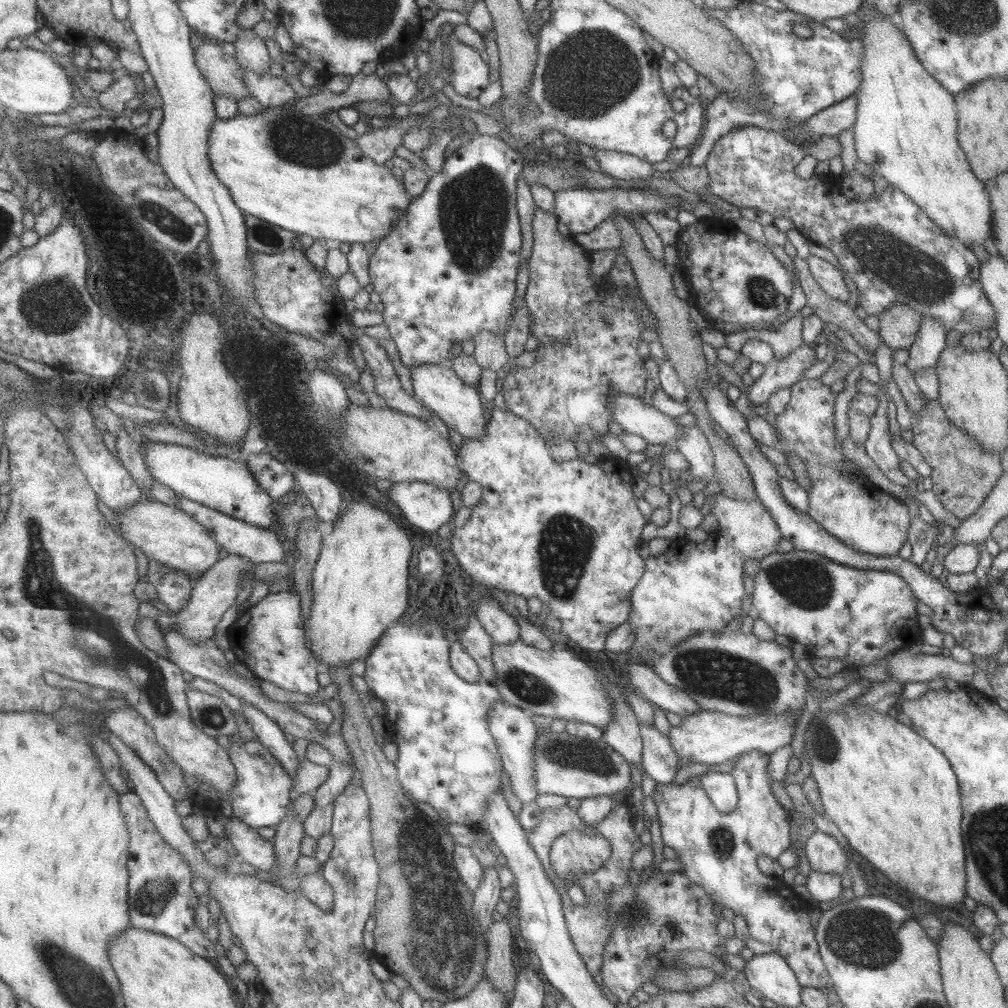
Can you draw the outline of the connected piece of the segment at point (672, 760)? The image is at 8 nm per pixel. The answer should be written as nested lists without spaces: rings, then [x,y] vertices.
[[[640,725],[641,768],[643,773],[660,784],[670,784],[677,773],[679,761],[671,742],[655,727]]]

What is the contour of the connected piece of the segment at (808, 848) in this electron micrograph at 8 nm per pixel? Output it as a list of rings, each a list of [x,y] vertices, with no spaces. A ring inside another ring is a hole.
[[[818,830],[805,842],[805,857],[813,871],[843,875],[847,870],[847,860],[842,847],[834,838]]]

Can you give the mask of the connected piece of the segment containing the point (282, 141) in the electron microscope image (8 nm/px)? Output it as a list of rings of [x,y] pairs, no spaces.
[[[283,106],[267,107],[255,115],[215,119],[211,129],[210,158],[219,180],[229,187],[234,201],[246,214],[311,238],[355,242],[379,241],[391,234],[413,202],[404,180],[393,176],[389,164],[379,164],[361,150],[325,116],[288,112]]]

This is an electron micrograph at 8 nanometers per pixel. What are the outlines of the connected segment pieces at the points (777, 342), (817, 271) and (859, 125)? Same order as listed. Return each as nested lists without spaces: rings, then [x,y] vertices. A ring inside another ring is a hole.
[[[800,314],[790,317],[789,320],[781,325],[776,331],[761,329],[757,333],[757,340],[769,344],[773,350],[774,360],[785,358],[791,350],[795,350],[803,345],[802,341],[802,322]]]
[[[814,255],[805,258],[805,262],[811,276],[827,297],[838,300],[843,304],[847,303],[849,294],[843,276],[837,267]]]
[[[869,17],[859,25],[863,27],[863,33],[858,34],[858,39],[863,44],[862,78],[854,94],[857,112],[851,128],[856,158],[871,166],[888,184],[907,195],[927,213],[933,223],[941,227],[945,235],[963,241],[969,248],[972,244],[983,244],[987,237],[992,236],[990,200],[985,185],[975,178],[965,153],[957,143],[957,109],[954,96],[947,93],[923,69],[909,41],[892,17]]]

